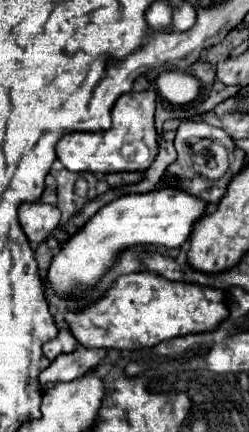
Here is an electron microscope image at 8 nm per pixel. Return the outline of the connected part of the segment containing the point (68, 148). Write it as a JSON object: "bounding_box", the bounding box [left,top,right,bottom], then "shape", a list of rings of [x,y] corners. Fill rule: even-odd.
{"bounding_box":[59,90,157,176],"shape":[[[153,90],[123,94],[113,106],[113,126],[107,132],[71,132],[59,140],[59,162],[71,172],[93,172],[97,176],[147,170],[157,156],[157,132],[153,122],[155,104],[157,94]]]}

